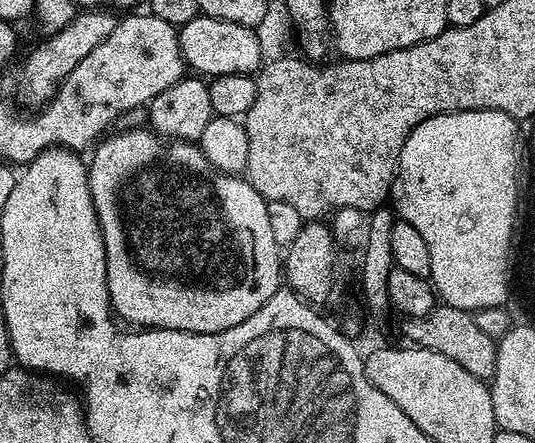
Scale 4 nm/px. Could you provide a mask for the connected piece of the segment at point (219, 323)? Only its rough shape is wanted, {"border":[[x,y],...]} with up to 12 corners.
{"border":[[148,127],[92,150],[112,312],[218,333],[277,293],[270,202]]}

